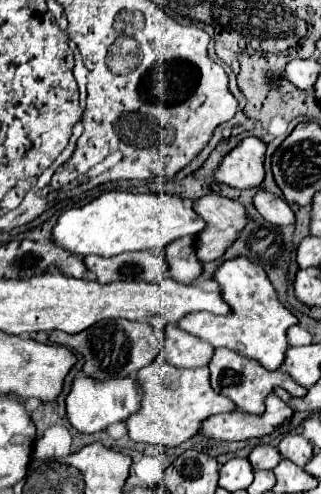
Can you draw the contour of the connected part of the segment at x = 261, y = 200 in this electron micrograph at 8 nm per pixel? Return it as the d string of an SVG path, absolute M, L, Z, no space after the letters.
M260 190L254 196L254 206L264 216L264 220L268 220L272 224L280 226L280 224L294 224L296 222L294 210L290 208L290 204L266 190Z

